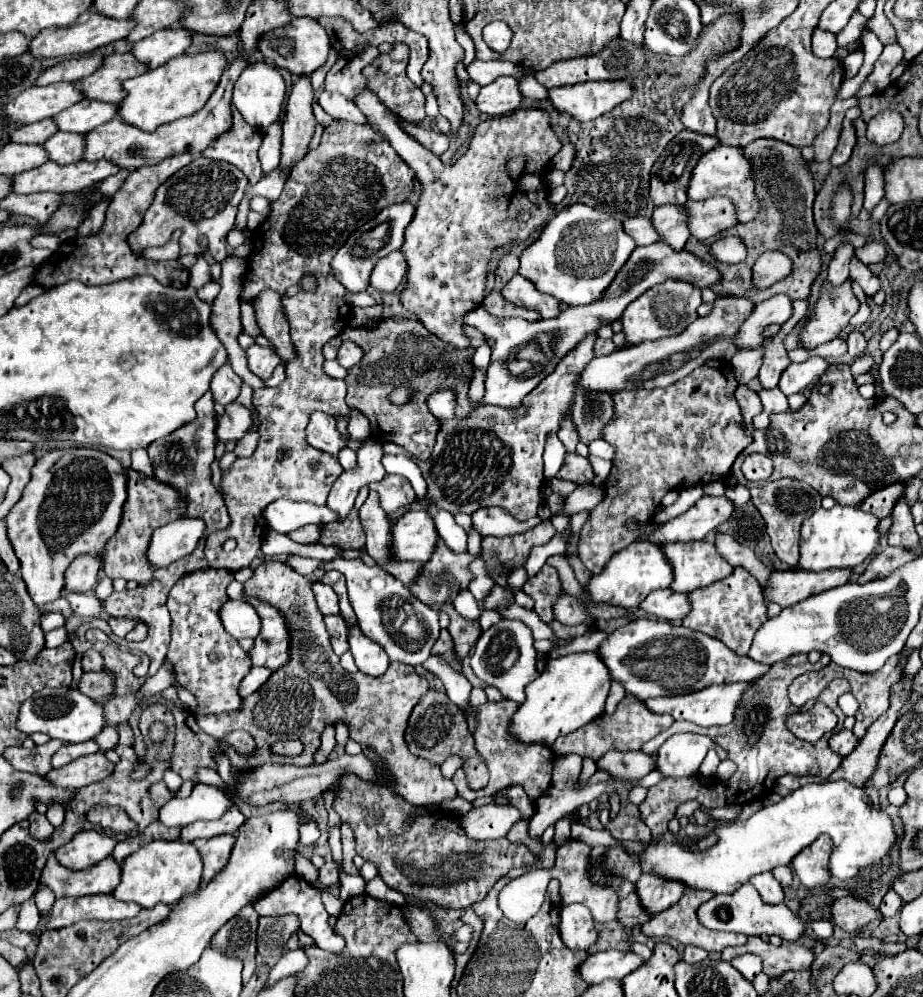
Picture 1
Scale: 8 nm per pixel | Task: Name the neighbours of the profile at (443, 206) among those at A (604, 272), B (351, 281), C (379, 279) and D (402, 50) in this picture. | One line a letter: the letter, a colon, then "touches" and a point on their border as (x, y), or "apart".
A: touches (548, 220)
B: touches (406, 228)
C: touches (406, 262)
D: touches (383, 103)

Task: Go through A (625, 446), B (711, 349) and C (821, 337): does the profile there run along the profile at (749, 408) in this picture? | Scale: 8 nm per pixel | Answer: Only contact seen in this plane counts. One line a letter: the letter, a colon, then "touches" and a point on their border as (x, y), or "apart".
A: touches (739, 409)
B: apart
C: apart

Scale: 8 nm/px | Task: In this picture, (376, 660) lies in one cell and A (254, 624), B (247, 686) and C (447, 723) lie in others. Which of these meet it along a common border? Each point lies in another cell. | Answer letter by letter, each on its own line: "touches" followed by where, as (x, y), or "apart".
A: apart
B: apart
C: apart

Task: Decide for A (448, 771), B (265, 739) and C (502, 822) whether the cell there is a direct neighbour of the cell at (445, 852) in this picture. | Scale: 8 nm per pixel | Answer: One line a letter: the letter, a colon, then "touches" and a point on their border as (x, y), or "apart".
A: apart
B: touches (404, 799)
C: touches (476, 839)

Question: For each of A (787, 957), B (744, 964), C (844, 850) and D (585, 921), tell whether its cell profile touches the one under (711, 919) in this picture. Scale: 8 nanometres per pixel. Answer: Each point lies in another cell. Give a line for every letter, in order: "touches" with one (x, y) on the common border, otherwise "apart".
A: touches (792, 941)
B: apart
C: touches (733, 891)
D: apart

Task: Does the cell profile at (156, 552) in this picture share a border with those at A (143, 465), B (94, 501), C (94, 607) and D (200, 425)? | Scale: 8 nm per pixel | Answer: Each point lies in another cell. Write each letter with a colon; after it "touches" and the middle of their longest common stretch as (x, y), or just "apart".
A: apart
B: apart
C: apart
D: touches (200, 519)

